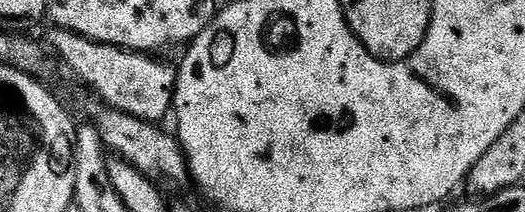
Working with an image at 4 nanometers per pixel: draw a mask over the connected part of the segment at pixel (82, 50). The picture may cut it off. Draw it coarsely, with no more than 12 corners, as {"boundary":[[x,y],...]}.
{"boundary":[[50,27],[47,44],[111,108],[161,122],[177,68]]}

